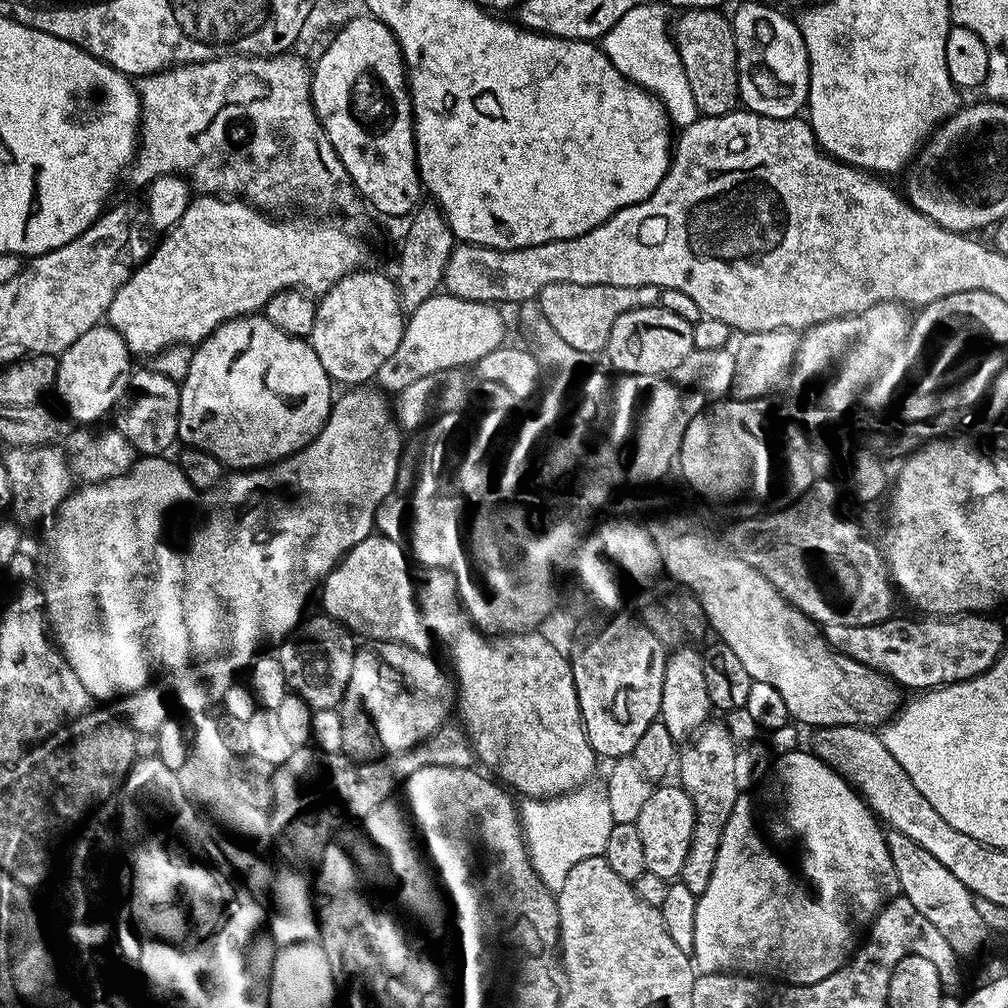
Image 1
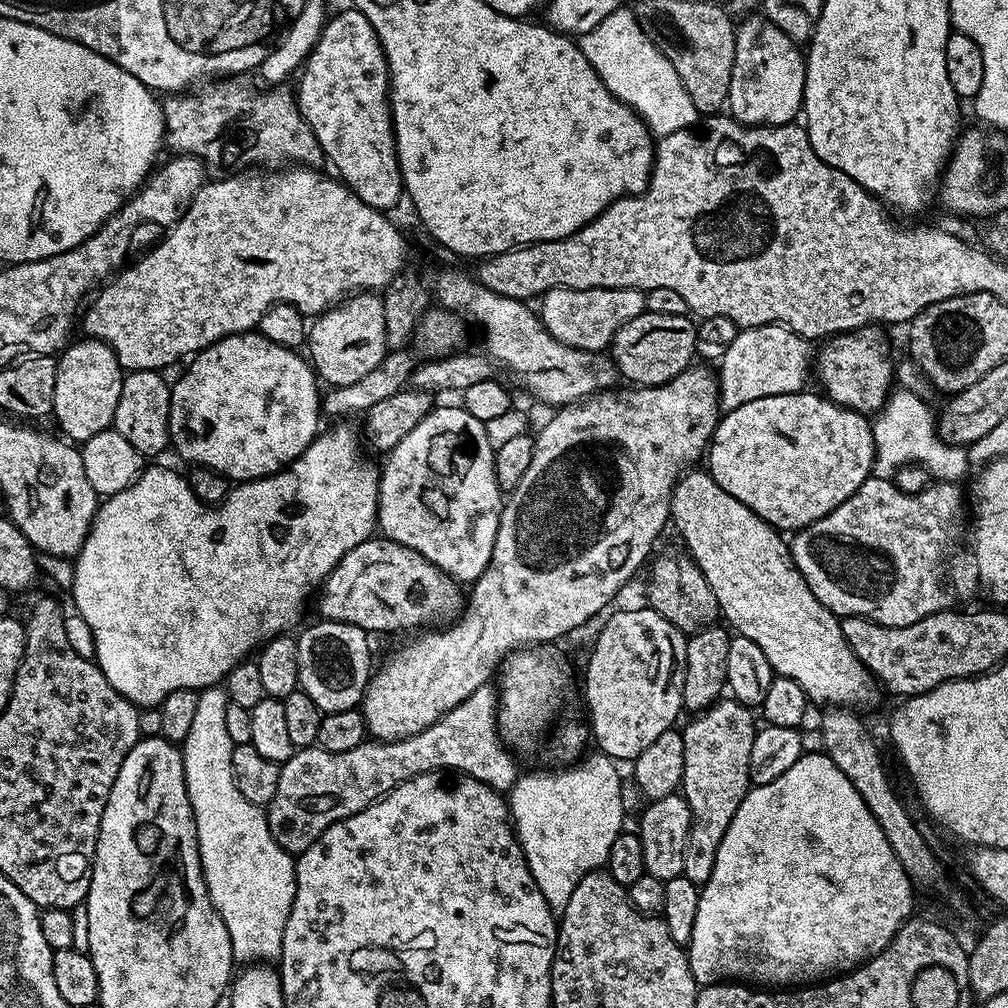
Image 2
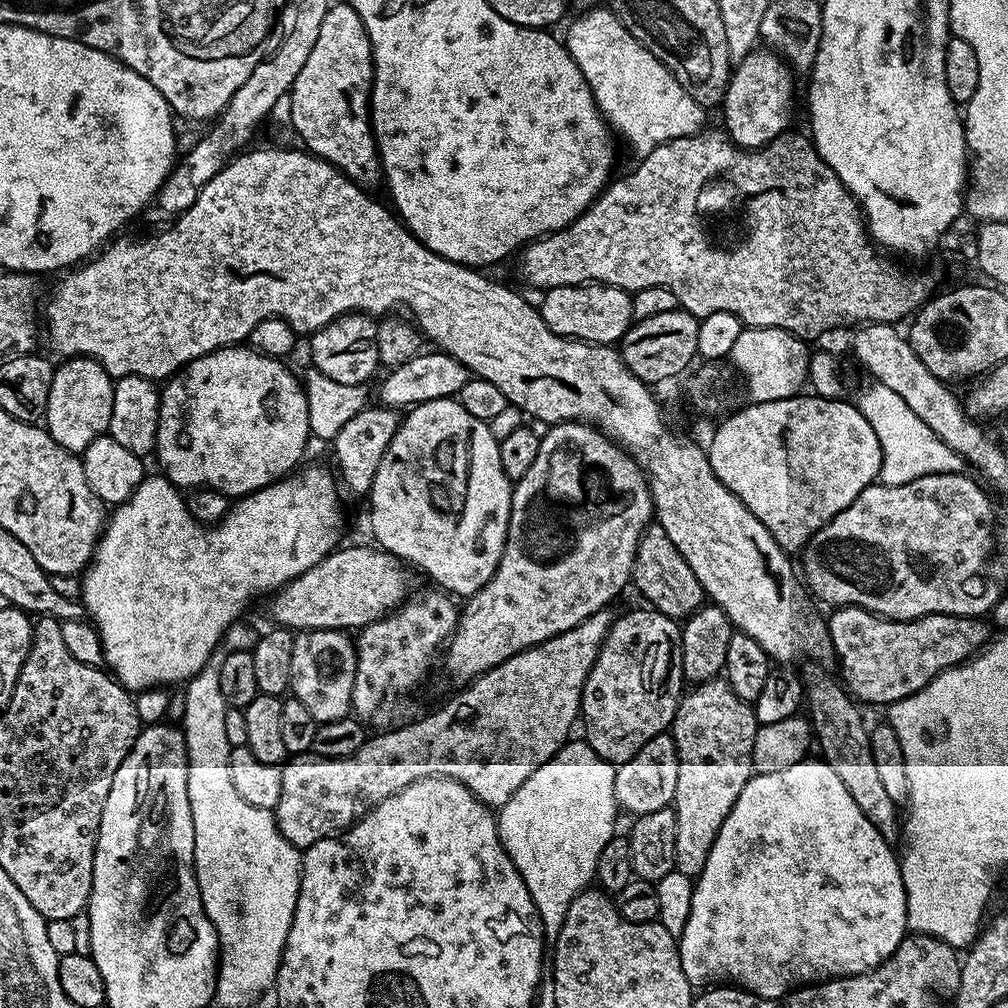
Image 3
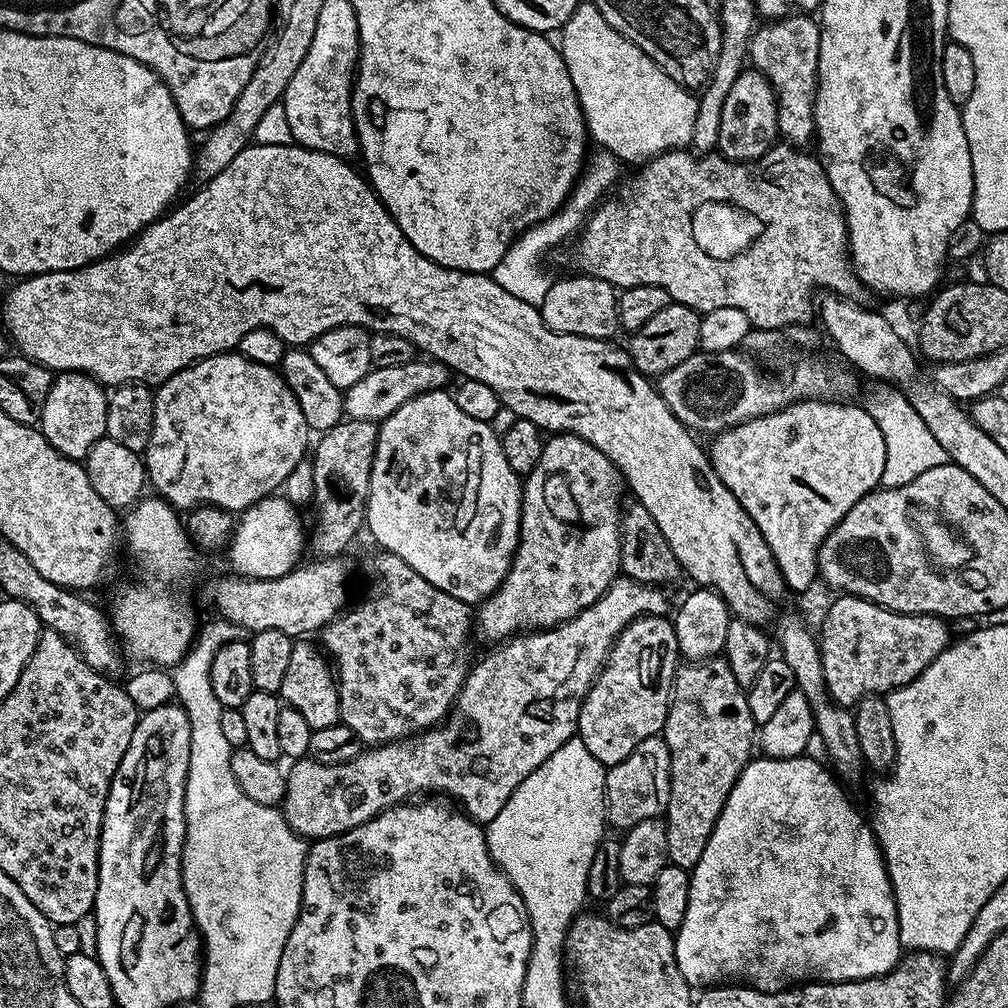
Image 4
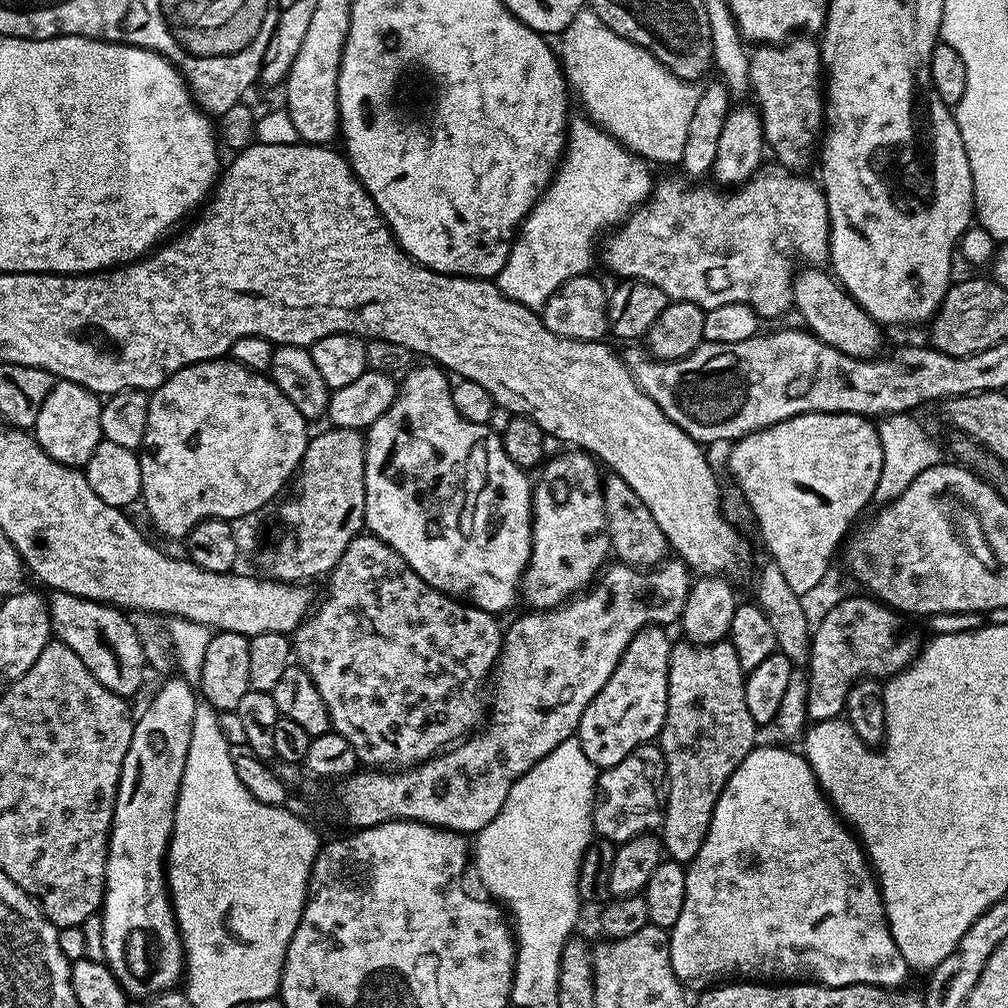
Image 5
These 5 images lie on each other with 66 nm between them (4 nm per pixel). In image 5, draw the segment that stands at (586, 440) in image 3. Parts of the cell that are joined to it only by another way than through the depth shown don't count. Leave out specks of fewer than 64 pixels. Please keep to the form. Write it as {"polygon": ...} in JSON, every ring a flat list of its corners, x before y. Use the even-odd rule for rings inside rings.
{"polygon":[[564,450,561,456,556,456,543,465,544,477,535,481,532,489,532,553,528,559,528,565,524,571,524,579,520,581,519,595,528,603,527,607,532,610,557,608,559,604,567,604,573,596,583,593,600,575,602,569,609,563,610,553,613,551,611,538,608,536,607,516,603,504,602,468,593,457,583,450]]}

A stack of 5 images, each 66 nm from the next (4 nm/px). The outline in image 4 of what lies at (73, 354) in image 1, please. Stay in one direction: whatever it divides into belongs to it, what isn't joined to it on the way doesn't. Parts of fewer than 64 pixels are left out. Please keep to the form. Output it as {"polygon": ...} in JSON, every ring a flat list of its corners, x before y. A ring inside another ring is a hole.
{"polygon":[[61,372,53,379,50,394,46,394,46,406,42,406,38,427,54,450,80,462,99,440,105,439,107,409,108,392,105,385,84,372]]}

